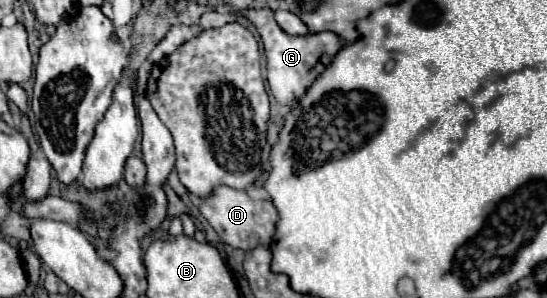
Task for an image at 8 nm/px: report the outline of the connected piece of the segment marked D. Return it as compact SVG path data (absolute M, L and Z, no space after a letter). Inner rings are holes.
M224 184L216 186L208 198L202 198L200 214L218 232L222 242L226 242L226 244L230 244L234 248L242 248L242 250L250 250L250 248L254 248L258 244L268 244L272 240L276 220L278 220L278 212L272 206L272 202L268 202L268 200L258 200L256 202L246 192L228 188ZM252 238L256 240L254 244L252 244Z

